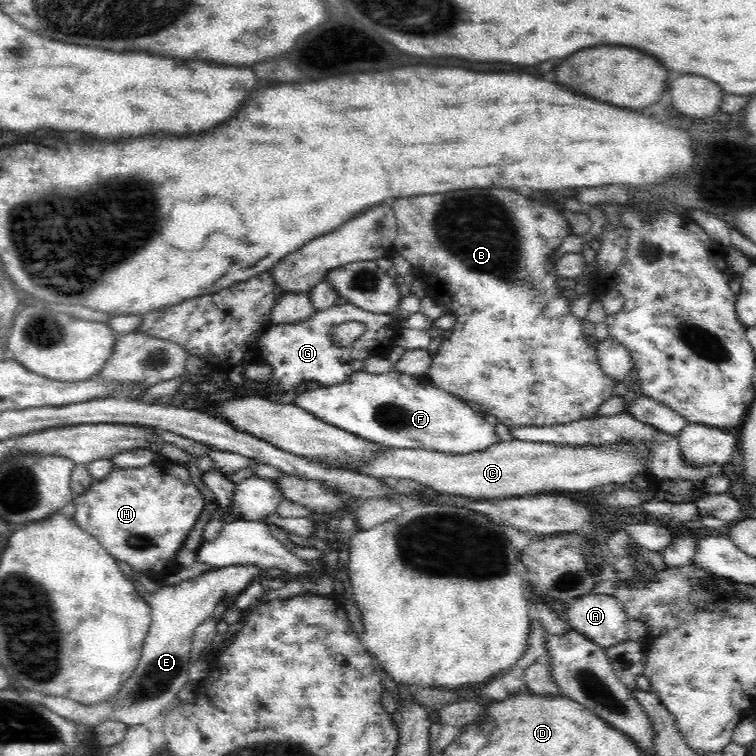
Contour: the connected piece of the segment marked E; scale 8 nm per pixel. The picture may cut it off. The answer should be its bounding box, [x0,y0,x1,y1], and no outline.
[41,564,262,728]

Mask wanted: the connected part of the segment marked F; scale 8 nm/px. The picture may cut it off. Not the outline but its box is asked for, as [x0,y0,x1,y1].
[292,368,500,455]

